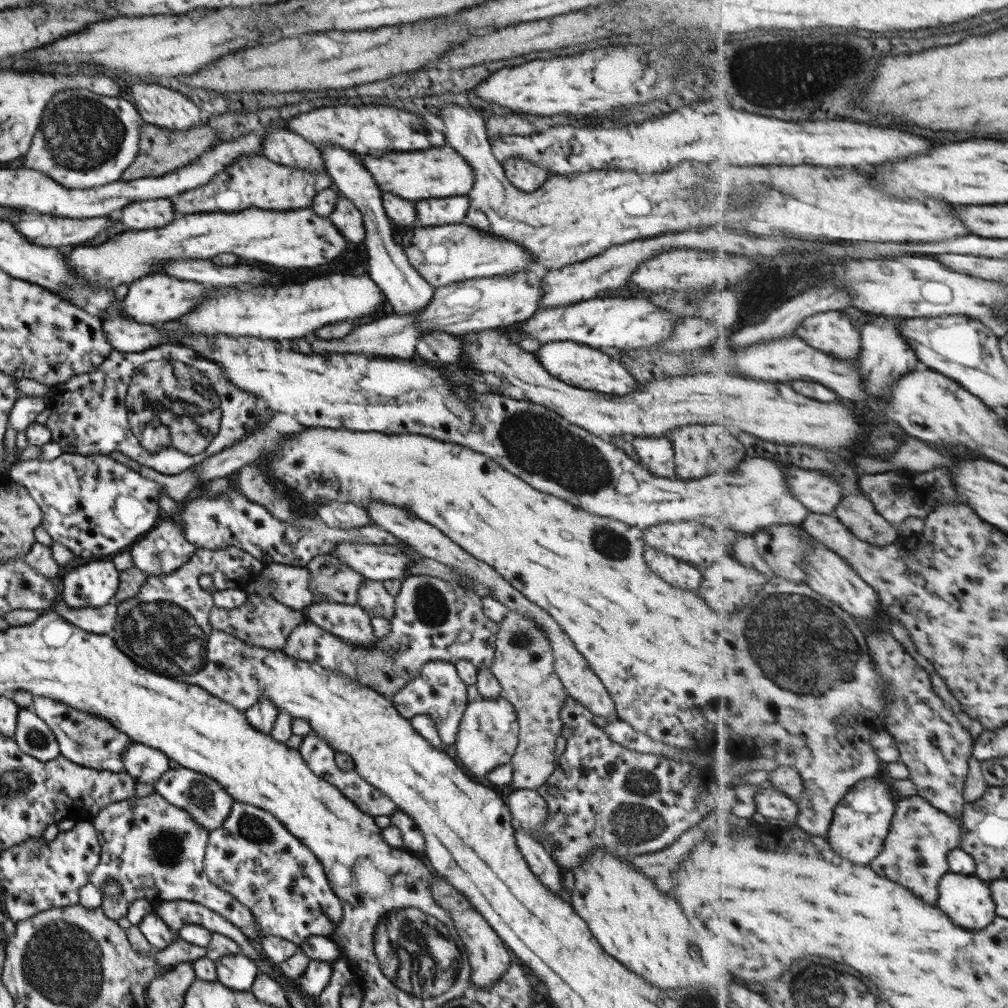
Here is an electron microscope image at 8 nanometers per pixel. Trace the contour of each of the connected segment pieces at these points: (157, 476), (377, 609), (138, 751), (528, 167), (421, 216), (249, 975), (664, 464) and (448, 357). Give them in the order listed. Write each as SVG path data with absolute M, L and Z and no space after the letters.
M115 450L105 454L105 457L118 461L125 465L125 467L129 467L132 471L138 472L139 475L153 480L153 482L163 488L163 491L166 491L171 500L177 503L182 503L187 493L200 485L197 478L198 472L194 470L194 466L189 466L189 468L179 474L161 474L151 470L151 468L147 468L147 466L143 466L143 464L135 462L135 460L127 458L127 456L120 452L115 452Z
M365 579L358 586L356 604L363 607L370 618L379 616L387 621L393 618L394 597L387 594L381 581Z
M129 743L122 752L123 771L134 782L153 784L167 769L169 759L162 752L139 743Z
M508 158L502 164L502 169L511 186L523 192L533 192L549 175L544 168L539 168L521 158Z
M451 196L427 198L413 202L416 212L416 225L421 227L464 222L468 198Z
M241 953L216 958L216 981L235 991L249 991L258 971L251 959Z
M633 437L631 446L639 458L639 462L658 477L673 478L675 465L671 442L659 437Z
M425 331L416 342L414 352L425 361L449 366L462 360L462 342L456 335L443 331Z

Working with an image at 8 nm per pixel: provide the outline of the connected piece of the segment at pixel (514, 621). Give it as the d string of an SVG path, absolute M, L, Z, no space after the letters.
M509 610L498 624L494 657L488 666L500 684L501 698L514 708L518 720L518 741L510 761L511 786L515 789L536 789L553 772L554 742L563 729L560 708L567 696L553 670L553 657L542 631L516 610Z

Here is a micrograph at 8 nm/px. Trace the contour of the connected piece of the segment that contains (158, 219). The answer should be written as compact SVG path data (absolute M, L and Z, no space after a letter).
M155 198L145 202L133 202L117 213L121 226L131 230L161 228L174 219L172 202L167 198Z

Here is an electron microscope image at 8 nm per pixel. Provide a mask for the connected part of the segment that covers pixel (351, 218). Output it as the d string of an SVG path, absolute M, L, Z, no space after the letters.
M337 192L337 202L329 214L330 223L343 235L349 243L358 243L364 240L364 224L362 214L353 203Z

